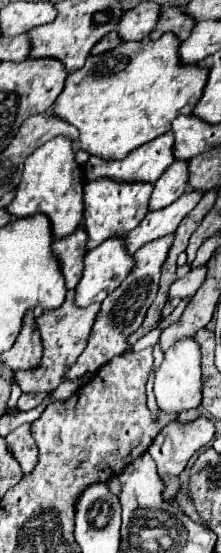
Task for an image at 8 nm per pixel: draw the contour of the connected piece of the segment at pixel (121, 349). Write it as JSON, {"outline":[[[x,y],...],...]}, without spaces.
{"outline":[[[172,234],[170,236],[164,236],[160,240],[154,240],[152,244],[146,244],[144,248],[140,248],[132,258],[134,258],[134,266],[130,270],[130,274],[126,276],[126,280],[112,292],[112,296],[108,296],[102,304],[100,304],[100,310],[96,314],[96,322],[92,326],[92,334],[90,334],[90,342],[88,342],[88,348],[80,354],[80,358],[76,360],[76,364],[72,364],[66,374],[64,374],[64,380],[78,380],[82,374],[90,372],[98,372],[104,364],[108,364],[112,358],[116,356],[122,356],[126,352],[130,352],[130,344],[128,344],[128,336],[134,334],[144,316],[146,316],[146,310],[150,308],[152,300],[156,298],[156,292],[158,292],[158,280],[160,280],[160,268],[166,260],[166,254],[168,254],[168,248],[172,246]]]}

